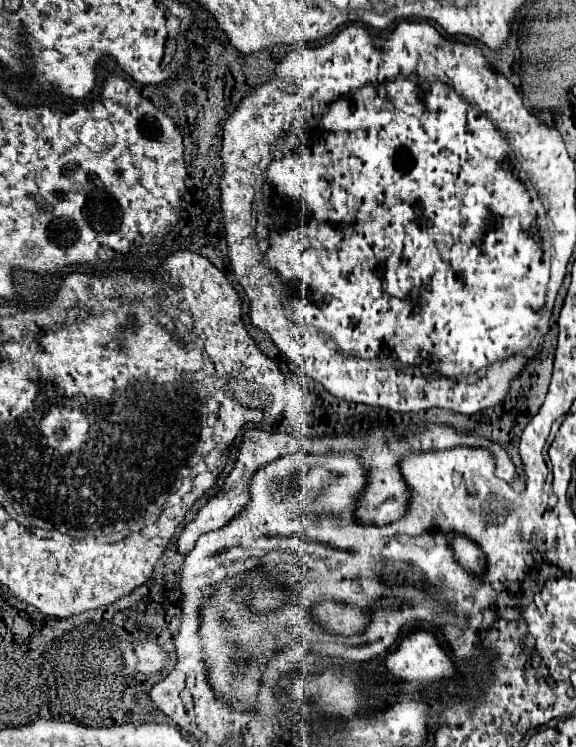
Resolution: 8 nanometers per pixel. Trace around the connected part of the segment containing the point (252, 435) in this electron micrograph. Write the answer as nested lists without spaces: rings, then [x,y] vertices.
[[[249,429],[249,431],[245,431],[245,435],[243,435],[243,445],[241,445],[241,449],[239,449],[239,457],[237,457],[237,461],[235,461],[235,467],[233,467],[233,471],[229,473],[229,477],[227,477],[223,489],[221,489],[219,493],[215,493],[215,495],[207,501],[207,505],[197,513],[197,517],[195,517],[189,525],[183,527],[183,533],[179,535],[179,541],[177,541],[179,553],[181,553],[181,555],[187,555],[187,553],[195,547],[197,539],[199,539],[203,533],[221,529],[221,527],[225,527],[229,521],[233,521],[235,517],[241,515],[241,511],[245,509],[245,505],[247,505],[249,499],[251,499],[249,489],[251,489],[251,479],[253,479],[253,475],[257,473],[257,469],[265,467],[267,463],[271,463],[271,461],[275,461],[275,459],[279,459],[279,457],[283,457],[283,455],[291,455],[291,453],[313,453],[313,451],[325,453],[325,451],[327,451],[327,439],[299,439],[299,437],[291,435],[291,433],[289,433],[289,435],[287,435],[287,433],[267,433],[267,431],[263,431],[263,429]]]

